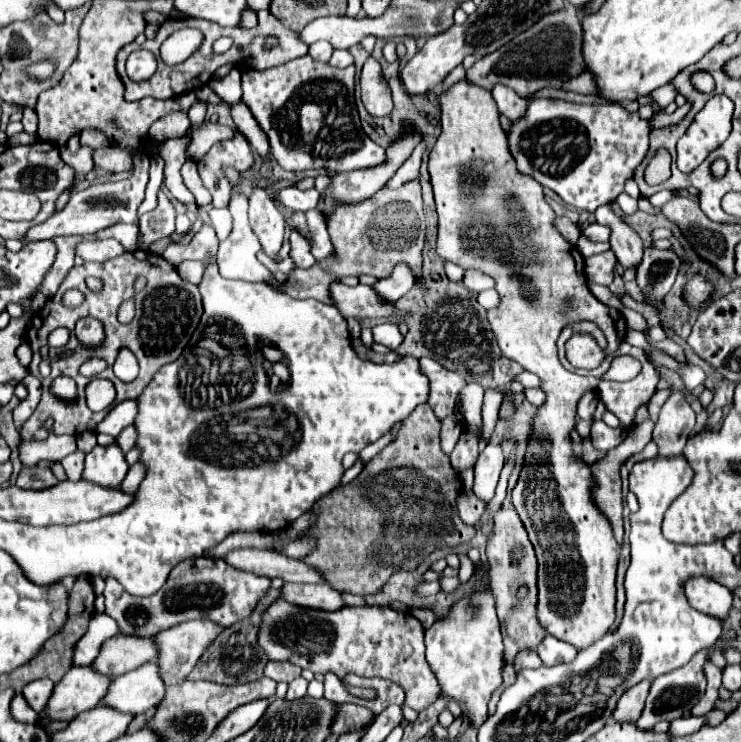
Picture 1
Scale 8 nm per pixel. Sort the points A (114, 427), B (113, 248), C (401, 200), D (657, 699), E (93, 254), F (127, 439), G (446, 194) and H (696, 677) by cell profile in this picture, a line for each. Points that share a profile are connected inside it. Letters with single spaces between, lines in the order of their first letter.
A
B E
C
D H
F
G

